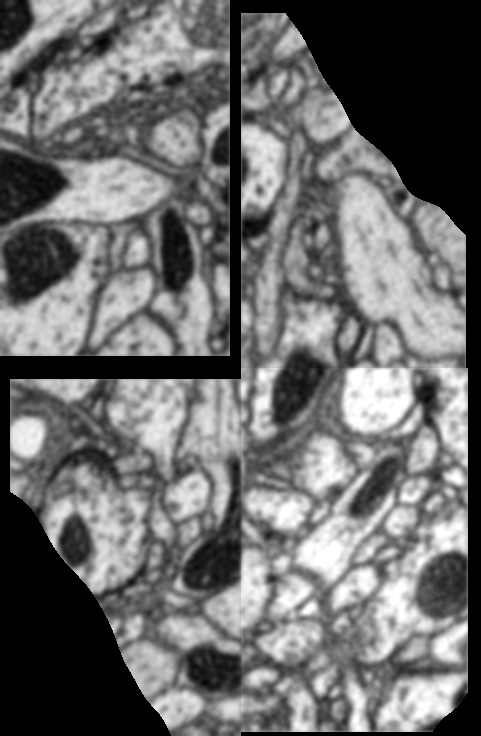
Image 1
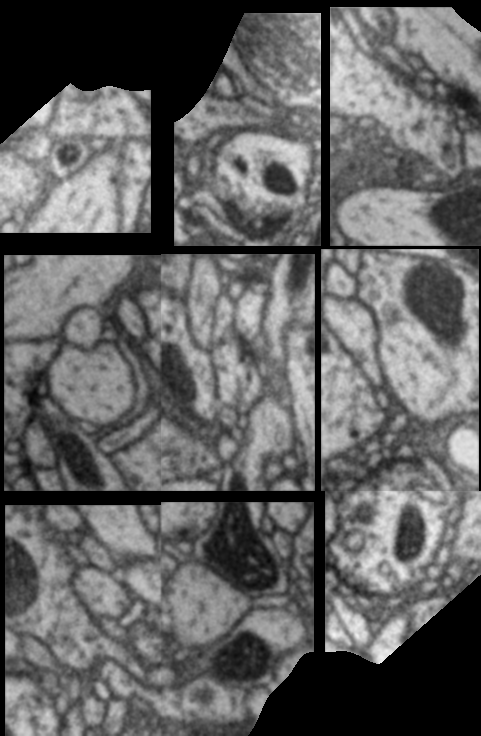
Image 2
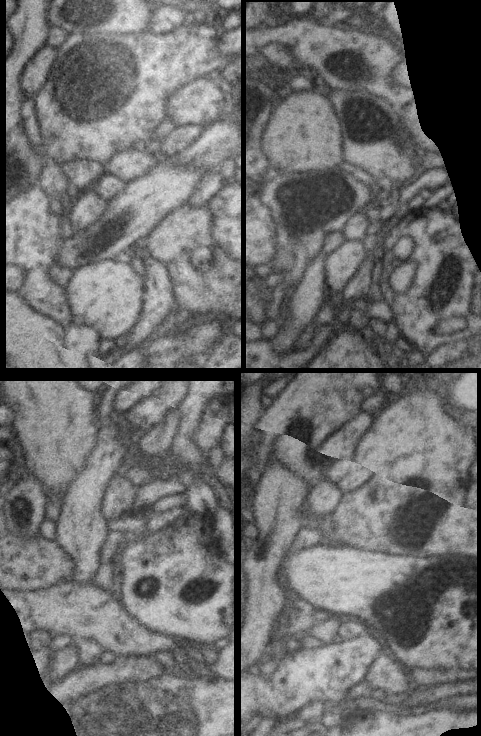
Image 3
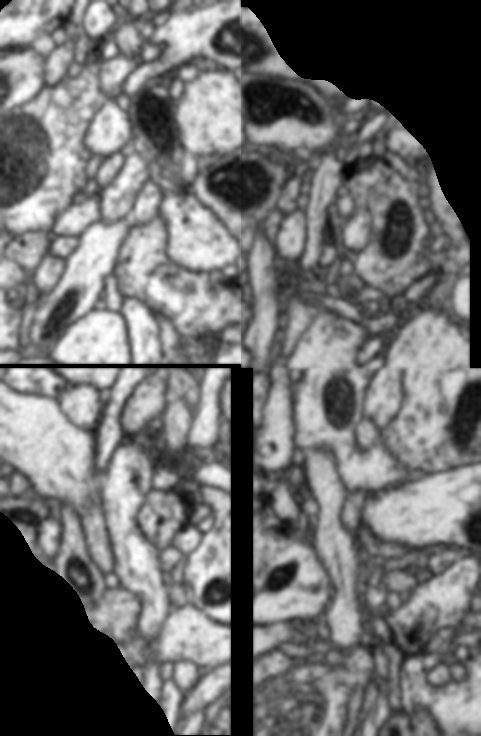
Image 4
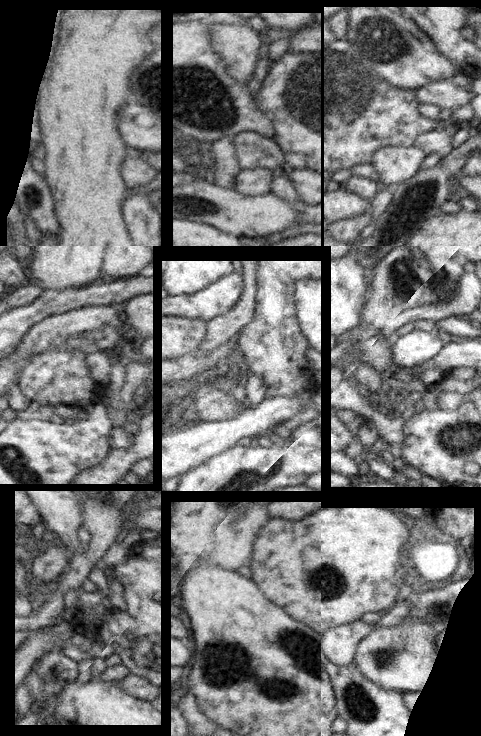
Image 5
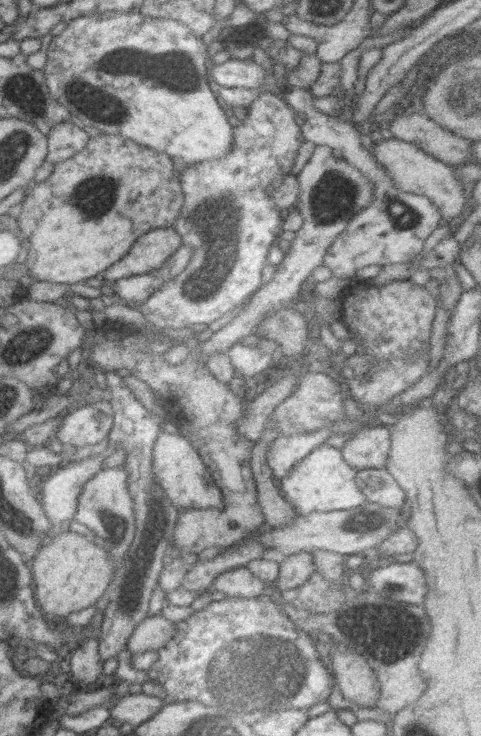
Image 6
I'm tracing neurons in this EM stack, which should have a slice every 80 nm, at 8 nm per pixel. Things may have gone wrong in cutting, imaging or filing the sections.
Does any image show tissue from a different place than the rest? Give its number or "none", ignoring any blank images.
none

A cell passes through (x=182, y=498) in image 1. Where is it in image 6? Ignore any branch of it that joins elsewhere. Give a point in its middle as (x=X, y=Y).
(x=90, y=424)

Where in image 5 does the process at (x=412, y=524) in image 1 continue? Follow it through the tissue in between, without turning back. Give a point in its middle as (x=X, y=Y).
(x=313, y=186)

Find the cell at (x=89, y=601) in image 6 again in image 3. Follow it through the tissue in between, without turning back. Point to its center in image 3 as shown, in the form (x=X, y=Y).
(x=304, y=133)

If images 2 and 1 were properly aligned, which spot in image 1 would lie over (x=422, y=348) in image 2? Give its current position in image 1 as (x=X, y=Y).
(x=43, y=314)

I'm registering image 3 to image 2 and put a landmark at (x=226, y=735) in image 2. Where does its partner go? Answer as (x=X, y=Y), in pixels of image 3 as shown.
(x=374, y=34)

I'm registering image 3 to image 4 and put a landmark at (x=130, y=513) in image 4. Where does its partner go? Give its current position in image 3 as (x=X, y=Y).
(x=96, y=483)

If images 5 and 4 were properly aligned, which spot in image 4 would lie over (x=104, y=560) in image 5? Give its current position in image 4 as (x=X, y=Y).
(x=365, y=581)

